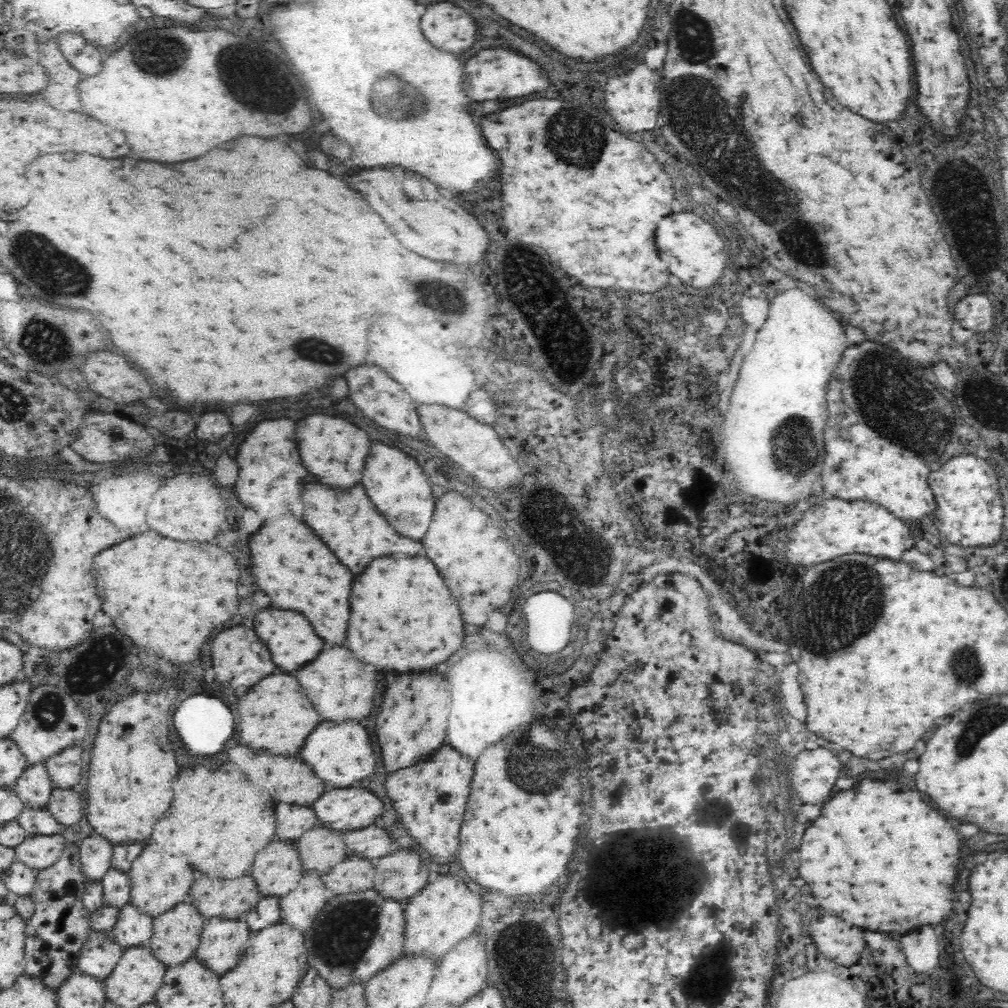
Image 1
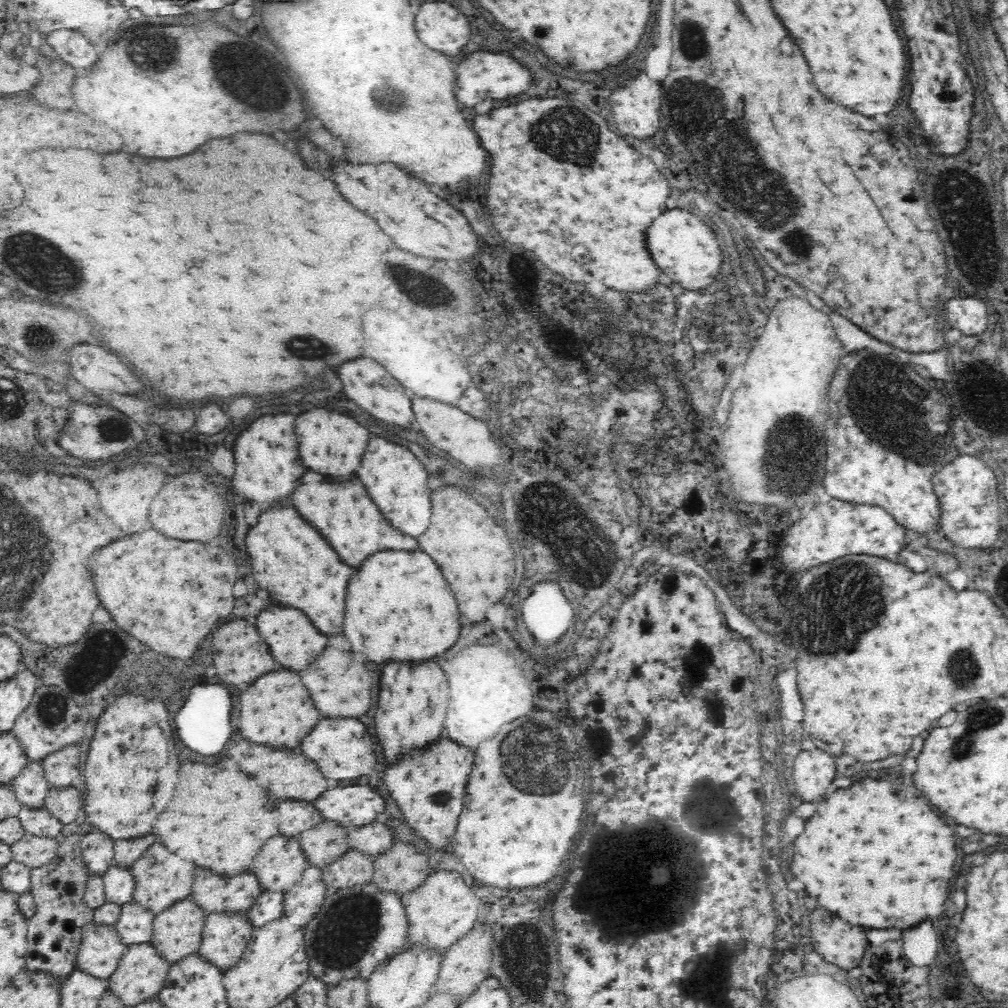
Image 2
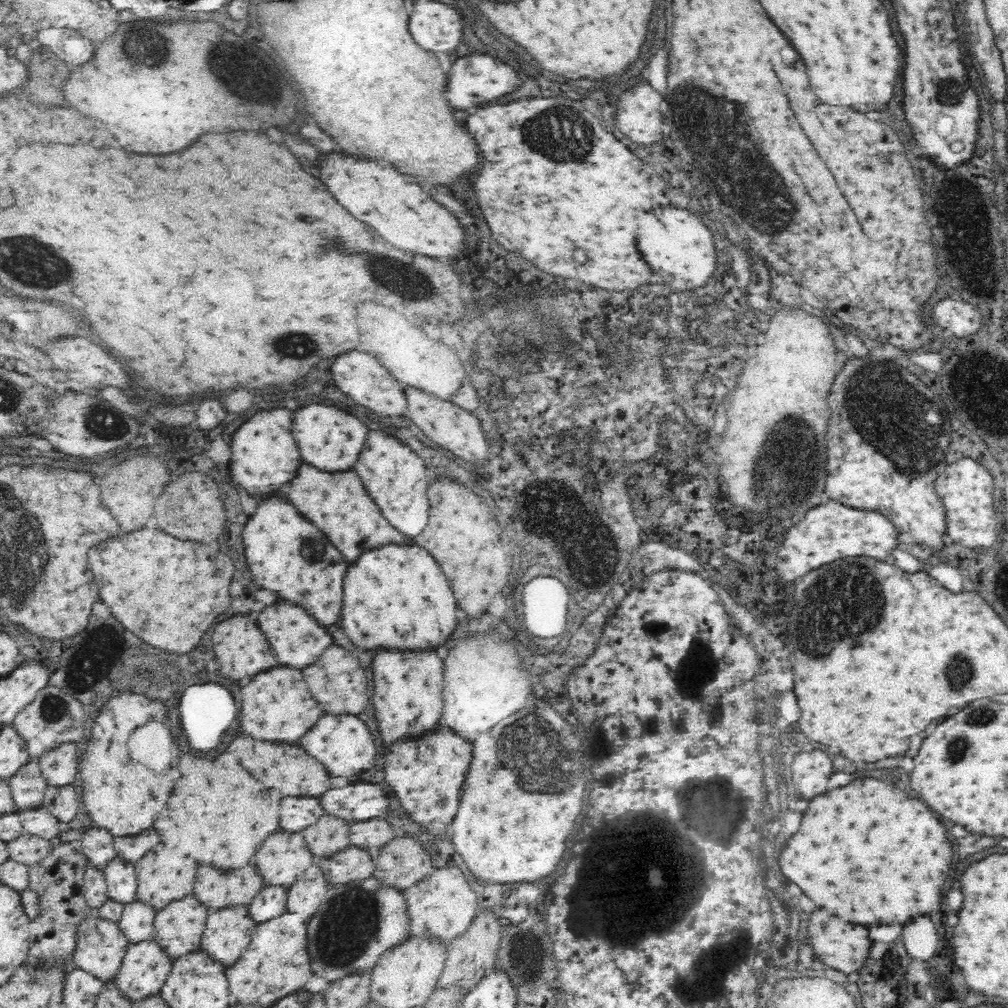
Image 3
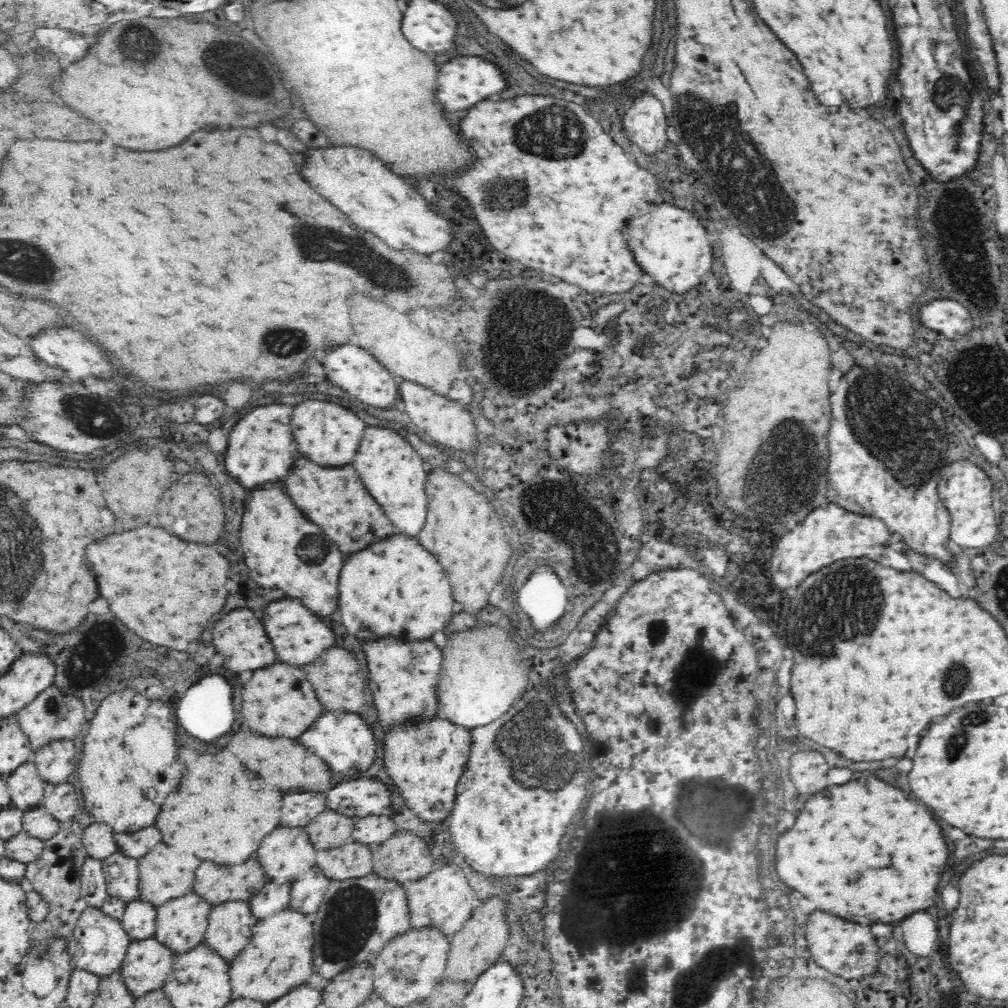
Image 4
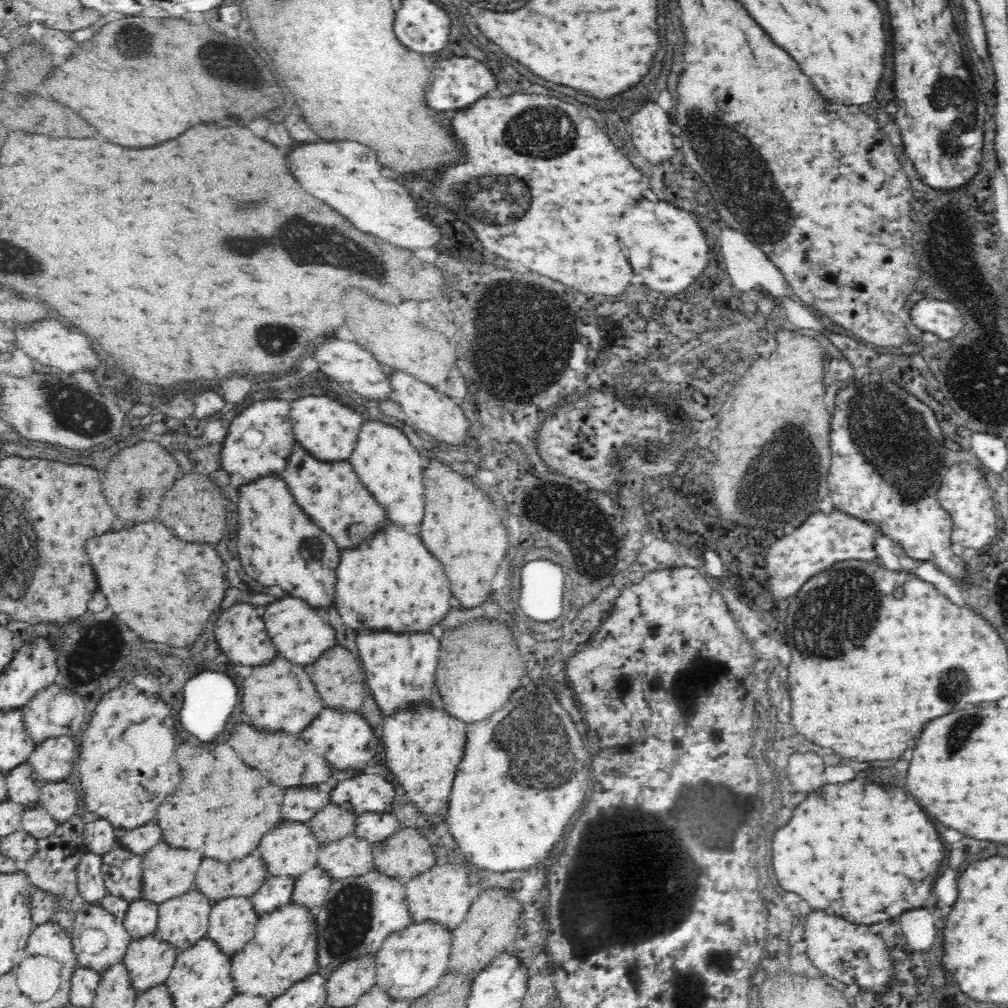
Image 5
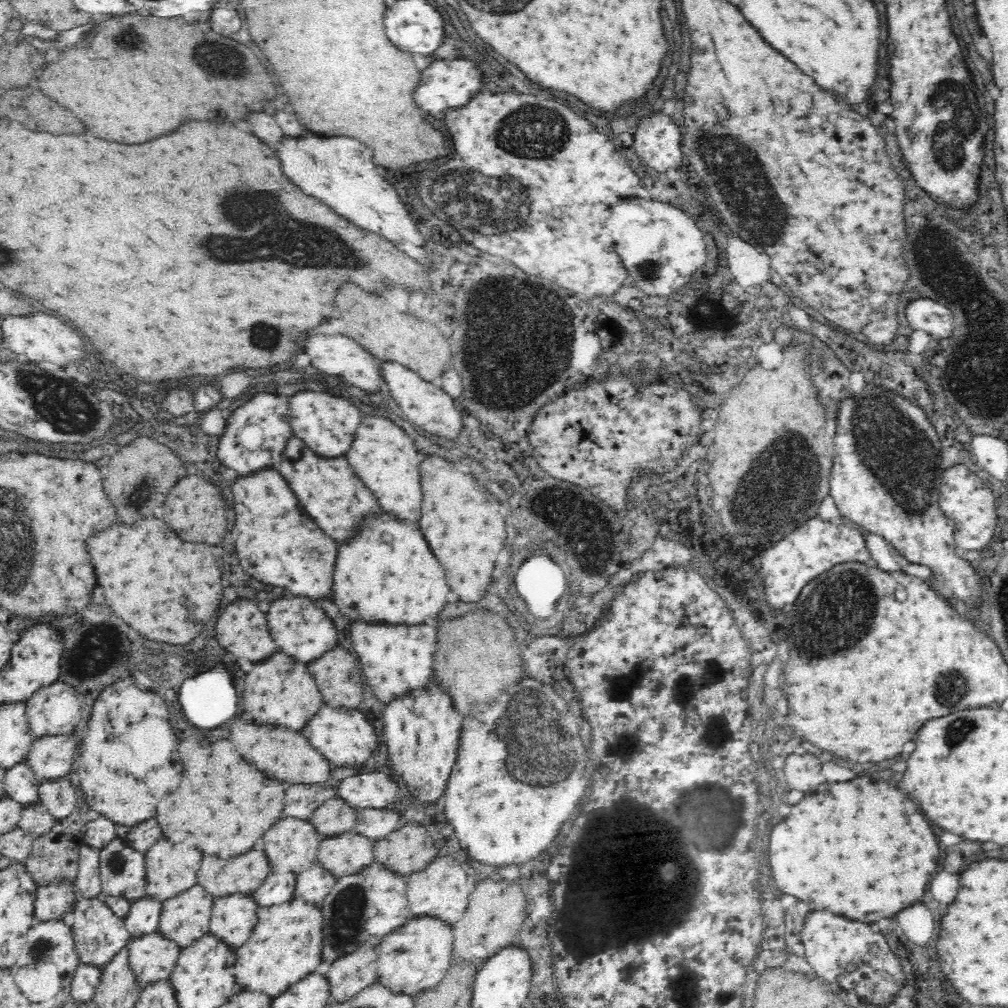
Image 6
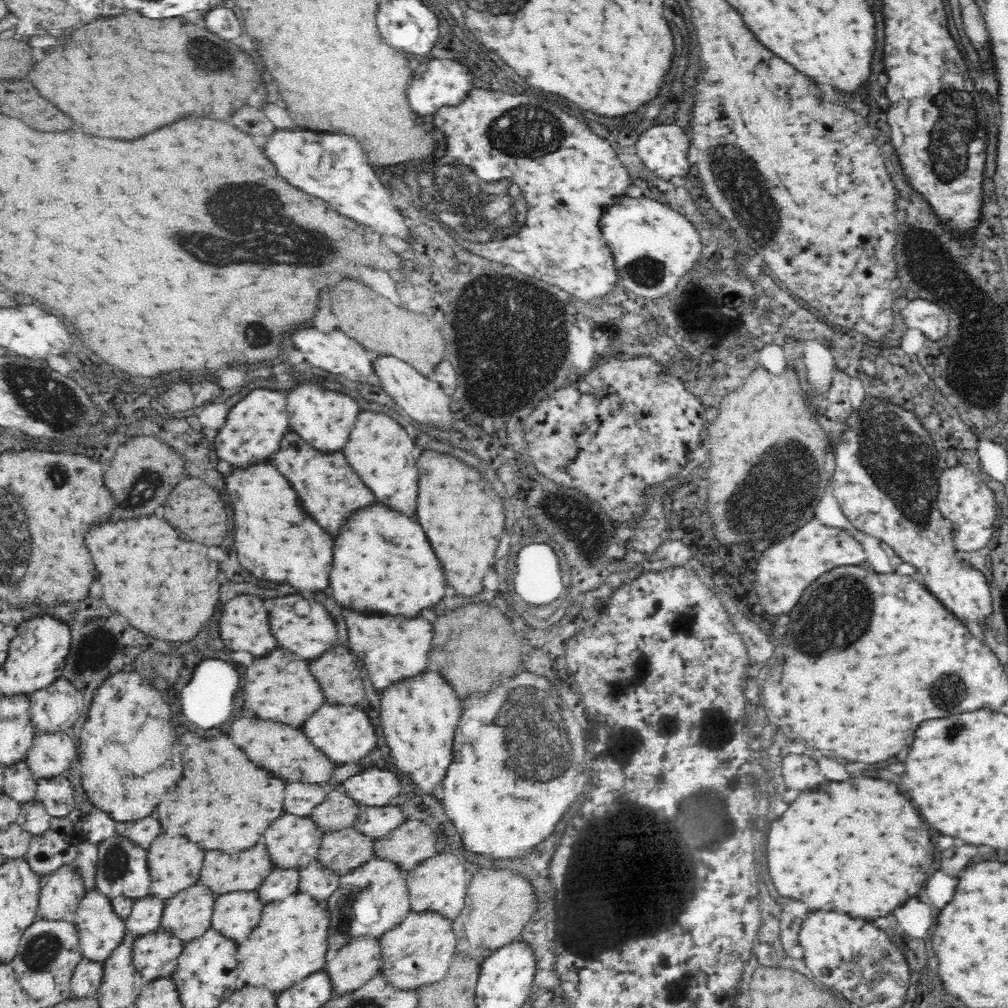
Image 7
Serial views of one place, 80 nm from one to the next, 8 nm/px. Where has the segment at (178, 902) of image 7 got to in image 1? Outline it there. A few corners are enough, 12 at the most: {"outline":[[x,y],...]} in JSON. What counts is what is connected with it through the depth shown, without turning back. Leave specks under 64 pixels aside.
{"outline":[[192,904],[153,919],[146,947],[167,968],[195,956],[204,920]]}

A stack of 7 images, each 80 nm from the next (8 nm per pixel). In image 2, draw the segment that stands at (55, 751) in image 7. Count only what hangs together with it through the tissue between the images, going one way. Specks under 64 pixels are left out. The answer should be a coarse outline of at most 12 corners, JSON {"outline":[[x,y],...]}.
{"outline":[[79,745],[40,763],[52,787],[80,784]]}

